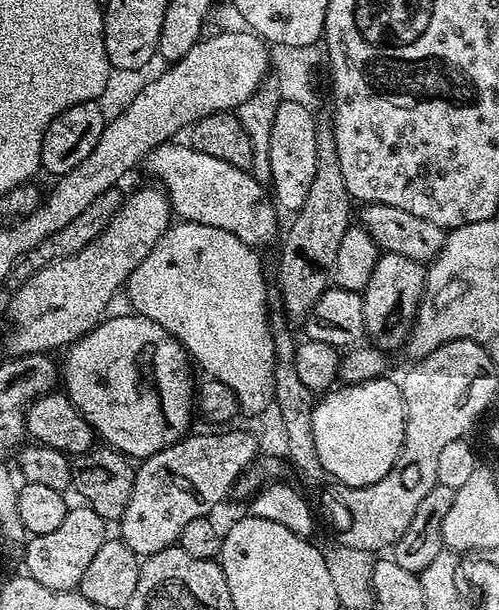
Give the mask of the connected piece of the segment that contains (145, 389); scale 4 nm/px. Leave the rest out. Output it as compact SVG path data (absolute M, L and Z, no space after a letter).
M139 314L127 315L128 316L109 315L107 318L101 320L92 331L87 332L81 340L77 340L75 344L71 345L71 347L63 353L65 356L64 364L62 360L62 388L74 402L76 409L84 415L86 422L90 422L93 433L95 433L99 439L101 436L101 438L104 439L101 441L103 441L107 447L115 448L117 452L122 452L129 458L143 458L158 454L163 448L168 448L171 444L177 444L178 441L189 435L190 428L188 428L188 423L192 420L192 408L194 412L194 380L192 384L192 368L194 372L194 364L184 347L182 347L170 333L162 330L162 326L158 326L158 322L150 322L145 316Z

